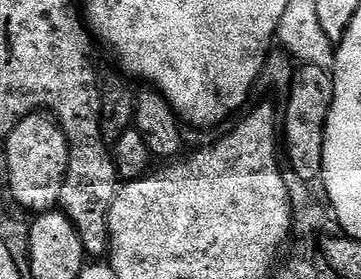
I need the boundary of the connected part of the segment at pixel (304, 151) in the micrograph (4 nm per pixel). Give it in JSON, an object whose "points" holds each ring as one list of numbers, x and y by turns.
{"points":[[310,63,297,66,286,96,288,104,284,107,282,147,288,151,294,171,312,185,321,178,324,170,324,134,328,124,328,111,332,108,331,74]]}

